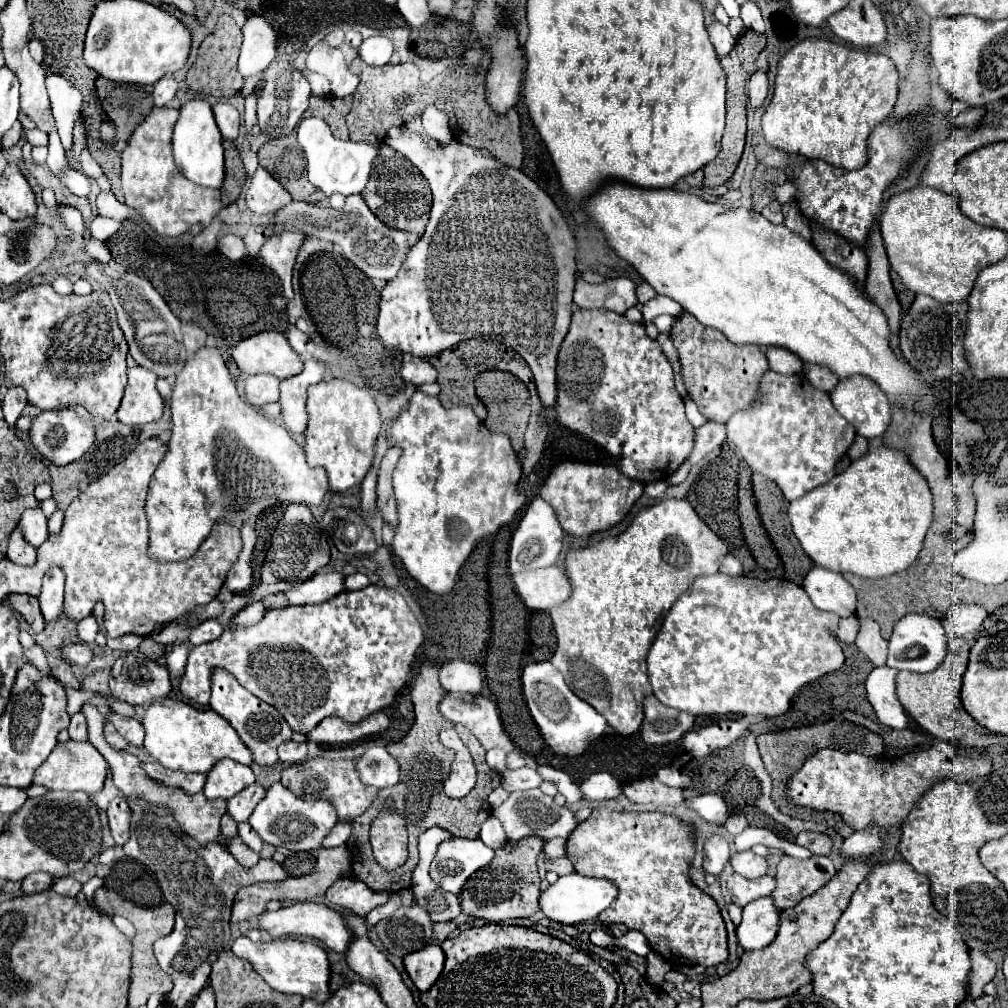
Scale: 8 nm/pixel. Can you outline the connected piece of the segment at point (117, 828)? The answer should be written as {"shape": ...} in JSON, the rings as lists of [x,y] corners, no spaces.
{"shape":[[[116,797],[106,813],[116,845],[124,845],[130,839],[130,819],[132,819],[132,809],[128,801],[124,797]]]}

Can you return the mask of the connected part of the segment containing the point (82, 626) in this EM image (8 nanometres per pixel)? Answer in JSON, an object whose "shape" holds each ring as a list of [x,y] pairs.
{"shape":[[[88,615],[88,619],[82,619],[78,623],[78,639],[80,641],[92,645],[96,633],[98,633],[98,623],[96,623],[96,617],[94,615]]]}

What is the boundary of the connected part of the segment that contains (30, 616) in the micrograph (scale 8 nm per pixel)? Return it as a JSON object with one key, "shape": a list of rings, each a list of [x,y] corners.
{"shape":[[[10,595],[8,601],[10,601],[12,609],[18,611],[30,623],[34,633],[44,631],[46,623],[44,623],[44,615],[40,611],[40,603],[38,603],[36,597],[30,597],[30,595]]]}

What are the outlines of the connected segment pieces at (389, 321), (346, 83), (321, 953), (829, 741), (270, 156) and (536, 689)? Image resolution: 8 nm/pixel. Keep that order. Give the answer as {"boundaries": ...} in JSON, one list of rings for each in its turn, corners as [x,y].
{"boundaries":[[[[394,127],[388,131],[384,143],[388,147],[392,147],[394,151],[402,153],[414,167],[420,169],[420,173],[424,175],[424,179],[430,185],[432,197],[434,197],[434,205],[430,209],[430,221],[428,227],[422,235],[422,239],[410,247],[396,279],[388,281],[380,293],[380,315],[378,315],[378,337],[382,341],[382,345],[386,349],[398,349],[402,353],[412,353],[418,357],[432,357],[436,353],[442,353],[444,349],[450,349],[452,345],[466,341],[466,339],[490,339],[490,341],[500,341],[508,347],[512,347],[518,355],[524,357],[524,361],[530,365],[534,379],[536,379],[536,389],[538,395],[542,399],[542,403],[546,407],[552,407],[556,403],[556,355],[560,349],[562,339],[568,333],[570,327],[570,309],[572,309],[572,291],[574,291],[574,283],[576,283],[576,241],[574,235],[564,219],[564,215],[558,211],[558,207],[554,205],[554,201],[530,179],[526,177],[520,169],[508,167],[502,161],[498,161],[496,157],[492,157],[488,151],[484,149],[474,149],[468,147],[464,143],[450,143],[446,149],[432,149],[428,147],[418,133],[408,131],[406,127]]],[[[314,45],[305,66],[309,72],[317,73],[330,82],[334,97],[352,95],[360,83],[360,77],[348,69],[347,57],[342,57],[339,48],[330,45]]],[[[242,935],[232,943],[232,951],[236,957],[246,959],[274,991],[296,993],[296,995],[302,995],[304,999],[314,997],[314,1001],[318,1003],[324,1003],[328,999],[330,973],[332,973],[330,961],[326,957],[326,951],[314,941],[286,937],[286,939],[274,939],[270,943],[262,943],[262,941],[254,943]]],[[[828,721],[828,723],[820,723],[820,725],[808,725],[808,727],[796,727],[796,729],[784,729],[784,731],[776,731],[776,733],[758,735],[758,749],[760,749],[760,755],[762,755],[764,767],[770,773],[770,779],[772,779],[772,787],[774,787],[772,797],[774,797],[776,807],[790,817],[816,821],[816,823],[826,823],[838,835],[848,837],[848,835],[854,833],[854,829],[850,825],[846,825],[838,815],[828,813],[828,811],[822,813],[822,811],[814,811],[814,809],[806,809],[806,807],[798,807],[798,805],[788,803],[786,787],[788,787],[790,777],[798,771],[798,767],[810,755],[814,755],[818,749],[824,749],[824,747],[834,747],[834,749],[842,749],[842,751],[856,751],[856,753],[862,753],[866,757],[878,757],[884,751],[884,741],[878,733],[874,733],[874,731],[870,731],[862,725],[850,723],[850,721]]],[[[288,135],[288,137],[280,137],[280,139],[272,139],[268,143],[264,143],[260,149],[258,149],[258,163],[268,171],[272,173],[272,177],[278,179],[278,183],[290,191],[292,199],[294,201],[306,201],[306,203],[314,203],[314,201],[320,201],[324,199],[324,193],[316,187],[312,187],[312,183],[308,183],[308,177],[304,175],[304,153],[302,149],[298,149],[298,141],[294,135]]],[[[550,661],[530,663],[524,667],[522,693],[534,723],[540,727],[542,737],[558,755],[566,755],[566,757],[582,755],[592,741],[596,741],[600,735],[606,733],[606,725],[608,725],[606,719],[594,707],[590,707],[586,701],[582,701],[570,691],[562,673]]]]}

